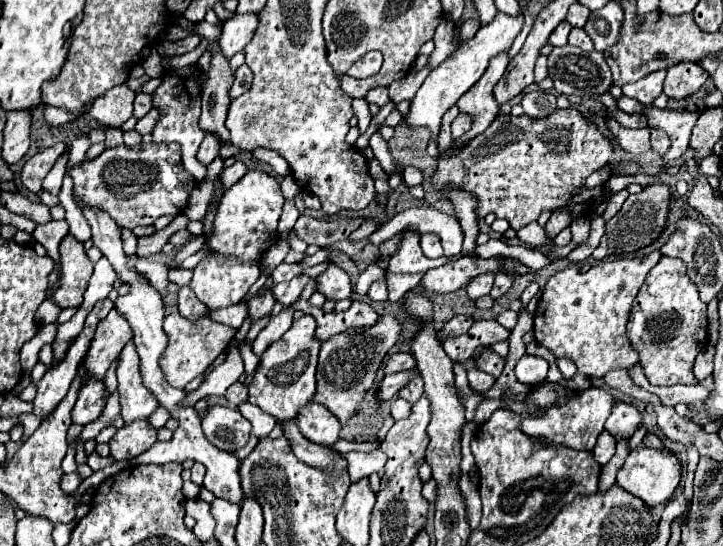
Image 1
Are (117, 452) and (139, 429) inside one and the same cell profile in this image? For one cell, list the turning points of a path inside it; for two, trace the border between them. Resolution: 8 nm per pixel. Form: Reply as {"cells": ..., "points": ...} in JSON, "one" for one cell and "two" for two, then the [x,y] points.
{"cells":"one","points":[[129,441]]}

